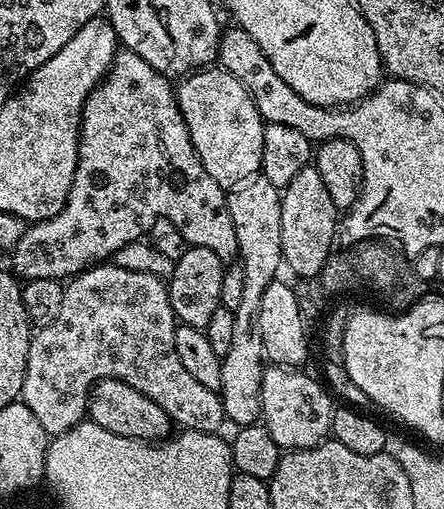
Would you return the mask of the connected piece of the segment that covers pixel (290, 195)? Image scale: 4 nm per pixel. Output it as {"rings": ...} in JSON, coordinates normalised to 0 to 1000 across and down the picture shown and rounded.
{"rings":[[[705,324],[676,332],[644,367],[633,369],[631,403],[631,481],[635,513],[671,540],[698,548],[705,540],[723,542],[734,528],[734,507],[748,497],[743,485],[757,477],[757,456],[766,446],[766,417],[748,403],[748,385],[721,350],[721,340]]]}

